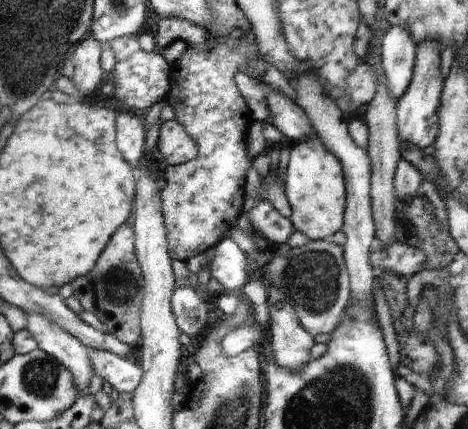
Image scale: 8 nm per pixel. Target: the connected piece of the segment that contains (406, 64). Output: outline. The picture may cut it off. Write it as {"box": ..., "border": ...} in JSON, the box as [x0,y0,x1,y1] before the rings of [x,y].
{"box":[381,26,417,100],"border":[[[392,26],[381,37],[381,67],[385,85],[394,100],[408,88],[413,77],[417,45],[406,29]]]}

